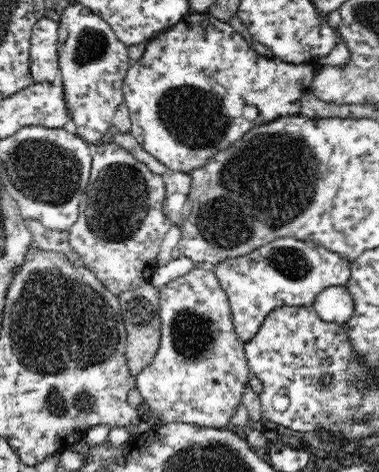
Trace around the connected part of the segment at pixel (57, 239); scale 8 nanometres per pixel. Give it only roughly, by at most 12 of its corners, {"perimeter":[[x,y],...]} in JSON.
{"perimeter":[[25,219],[33,244],[41,251],[63,253],[71,264],[77,253],[68,231],[46,229],[37,219]]}

